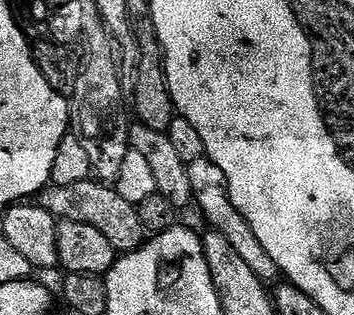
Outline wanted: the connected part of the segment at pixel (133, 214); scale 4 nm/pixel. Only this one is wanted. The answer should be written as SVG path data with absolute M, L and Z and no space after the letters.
M90 178L75 182L75 186L53 184L40 193L39 203L42 208L57 217L58 221L83 222L87 226L95 226L95 230L107 234L111 246L118 254L134 252L147 239L147 229L141 221L138 205L127 202L127 198L120 196L116 187L108 183Z

